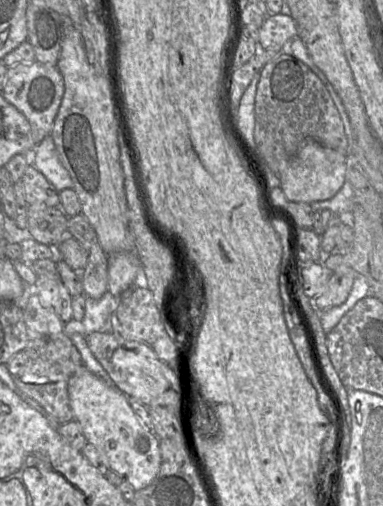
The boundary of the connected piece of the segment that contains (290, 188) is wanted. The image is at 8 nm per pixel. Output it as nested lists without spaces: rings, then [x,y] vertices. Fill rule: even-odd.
[[[305,142],[278,176],[280,187],[288,200],[311,204],[334,197],[346,181],[346,171],[345,154],[317,142]]]

